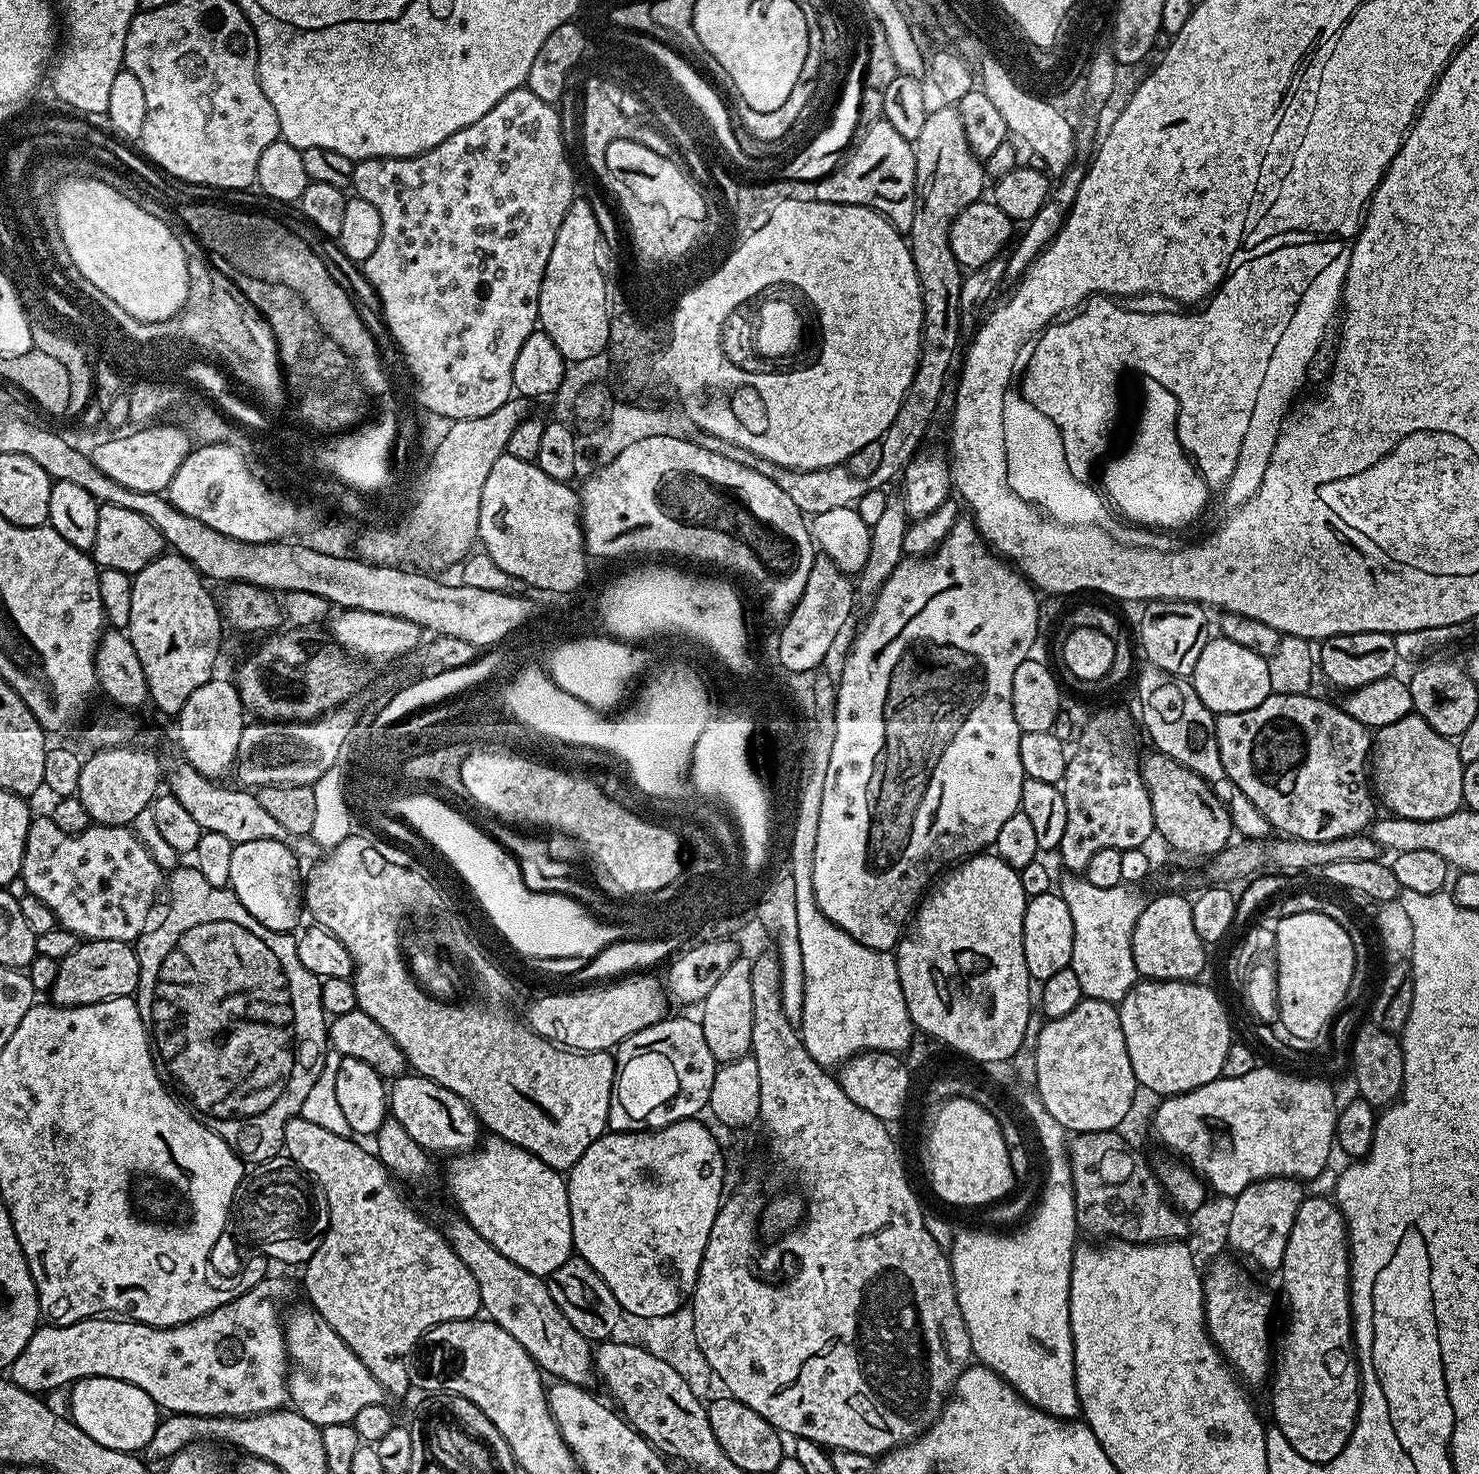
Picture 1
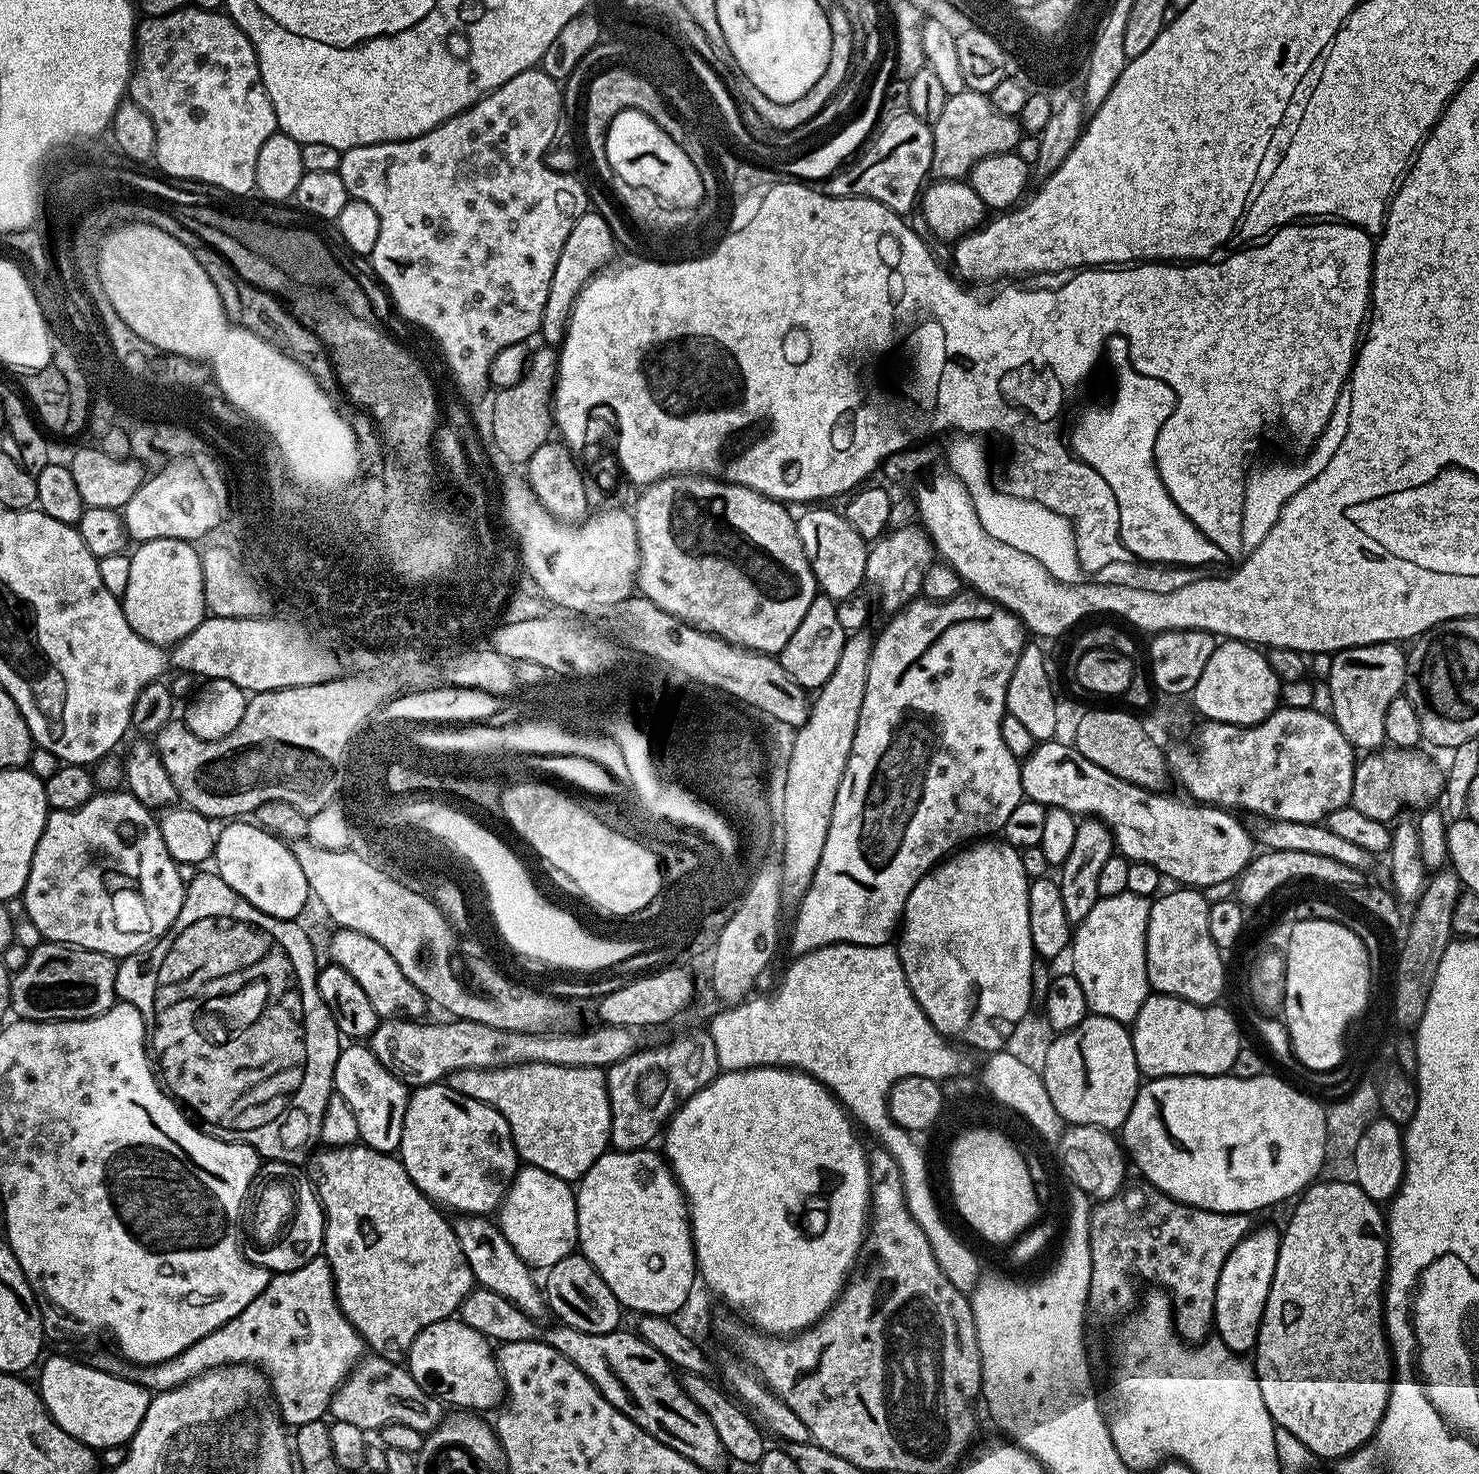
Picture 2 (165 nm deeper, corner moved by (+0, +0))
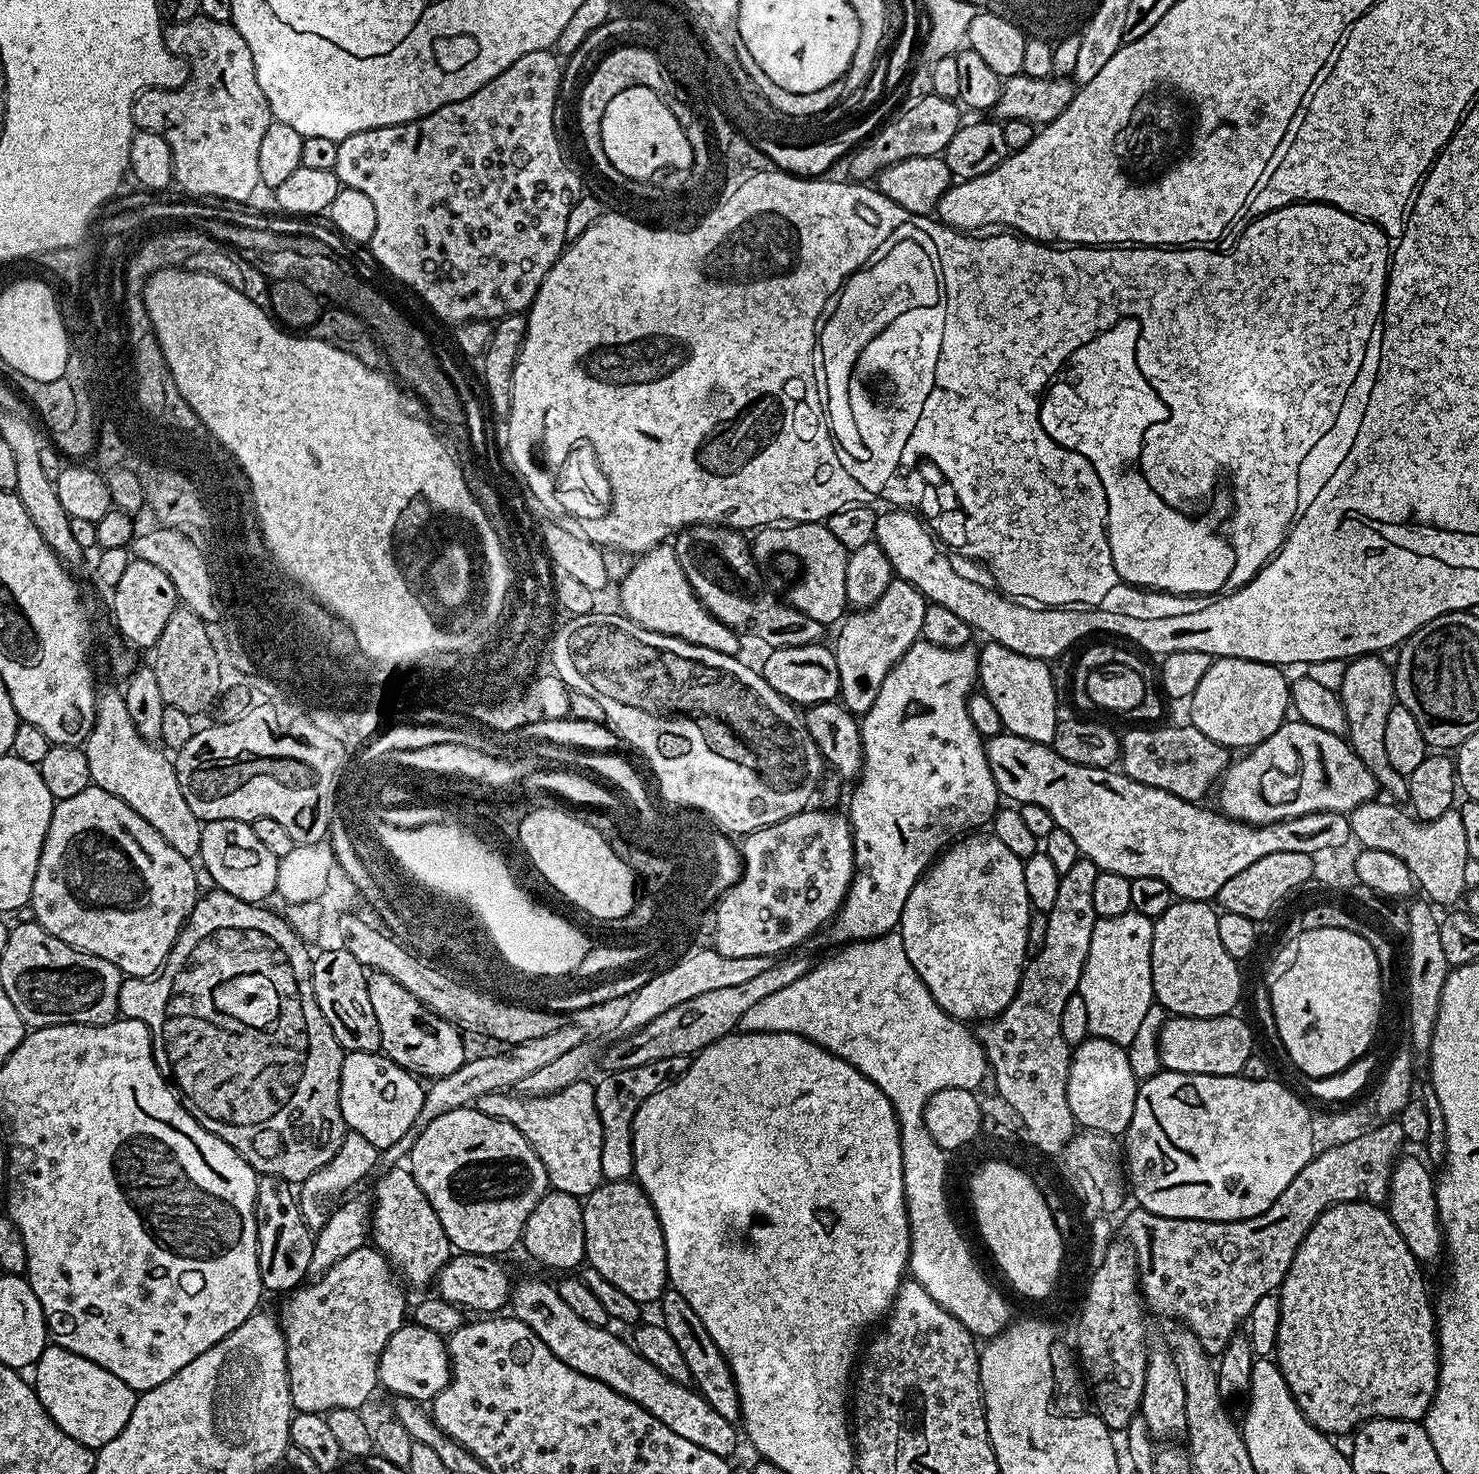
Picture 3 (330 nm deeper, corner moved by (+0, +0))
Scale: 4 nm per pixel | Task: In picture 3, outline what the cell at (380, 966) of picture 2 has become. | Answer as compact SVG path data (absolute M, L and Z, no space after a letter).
M372 972L368 978L368 989L370 990L370 1002L374 1006L374 1018L378 1018L378 1030L380 1031L380 1052L389 1056L398 1066L402 1066L407 1072L417 1078L435 1078L454 1074L458 1066L462 1066L466 1059L464 1053L464 1040L460 1028L450 1021L443 1020L438 1014L426 1007L418 998L404 989L386 974Z

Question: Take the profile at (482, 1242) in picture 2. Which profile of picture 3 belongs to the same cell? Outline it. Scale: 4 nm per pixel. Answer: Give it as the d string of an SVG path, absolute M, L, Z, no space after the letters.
M532 1280L529 1284L522 1285L521 1288L519 1285L510 1297L510 1312L517 1320L530 1326L530 1330L534 1330L534 1334L538 1334L538 1338L542 1338L542 1342L546 1342L546 1346L550 1346L552 1353L558 1358L562 1358L562 1362L566 1362L566 1366L578 1370L578 1374L586 1374L590 1378L610 1386L618 1394L630 1398L638 1406L646 1409L654 1418L658 1418L658 1422L670 1426L670 1430L674 1430L674 1434L686 1438L686 1442L694 1442L694 1446L702 1446L702 1450L710 1450L710 1454L718 1454L725 1458L732 1458L732 1455L735 1454L738 1428L733 1421L722 1418L722 1414L718 1414L718 1410L714 1410L714 1406L710 1406L710 1402L706 1402L706 1398L700 1395L695 1387L679 1384L677 1380L666 1378L666 1374L662 1374L662 1370L658 1370L658 1366L650 1366L650 1362L646 1362L646 1358L639 1356L635 1347L625 1337L624 1341L622 1337L615 1336L610 1330L611 1327L591 1324L586 1322L586 1318L578 1318L578 1314L574 1314L574 1310L570 1310L570 1306L566 1306L566 1302L562 1302L562 1294L555 1283L547 1284L544 1280Z

